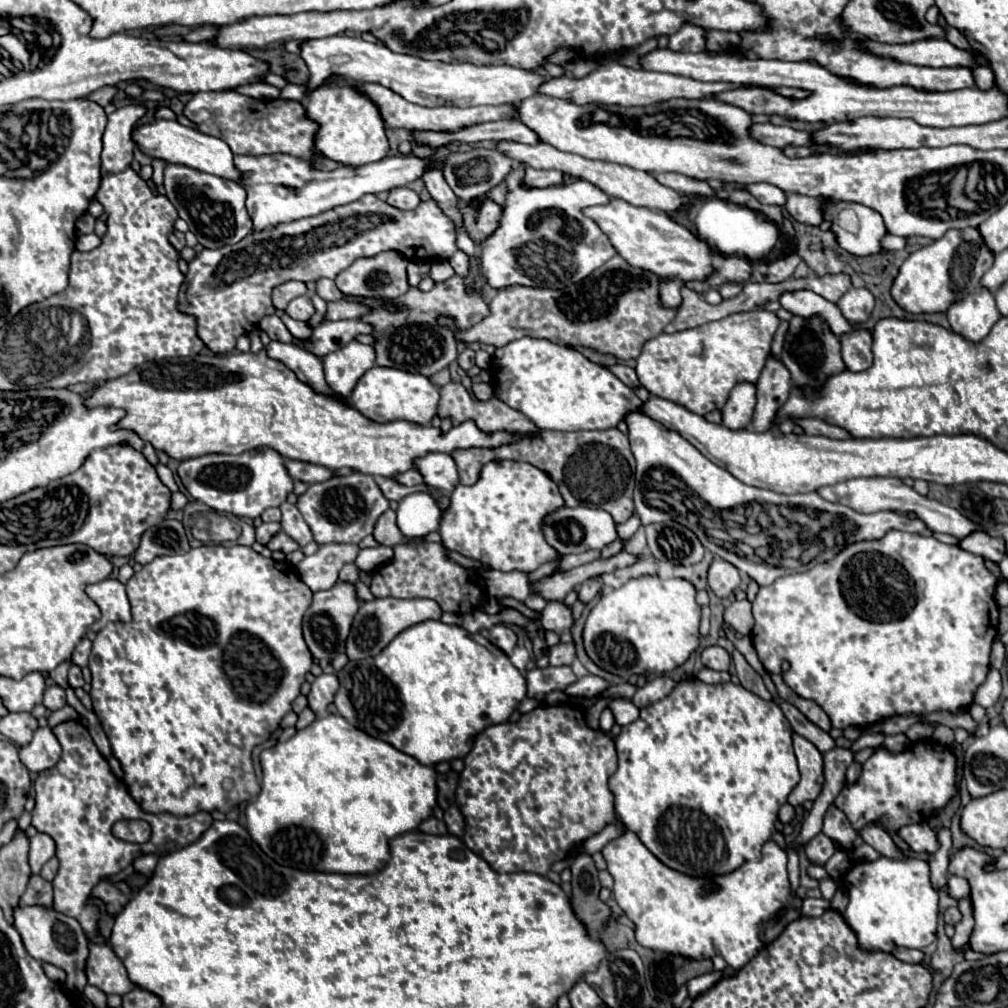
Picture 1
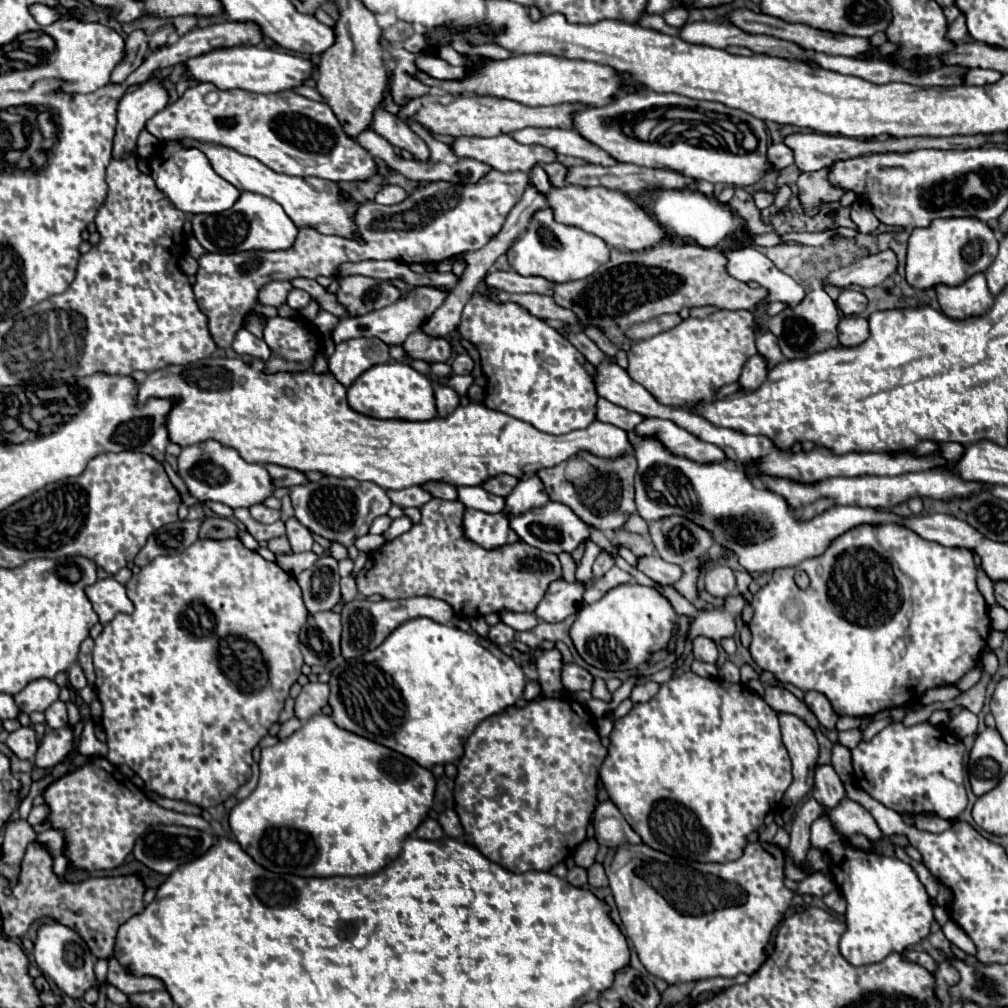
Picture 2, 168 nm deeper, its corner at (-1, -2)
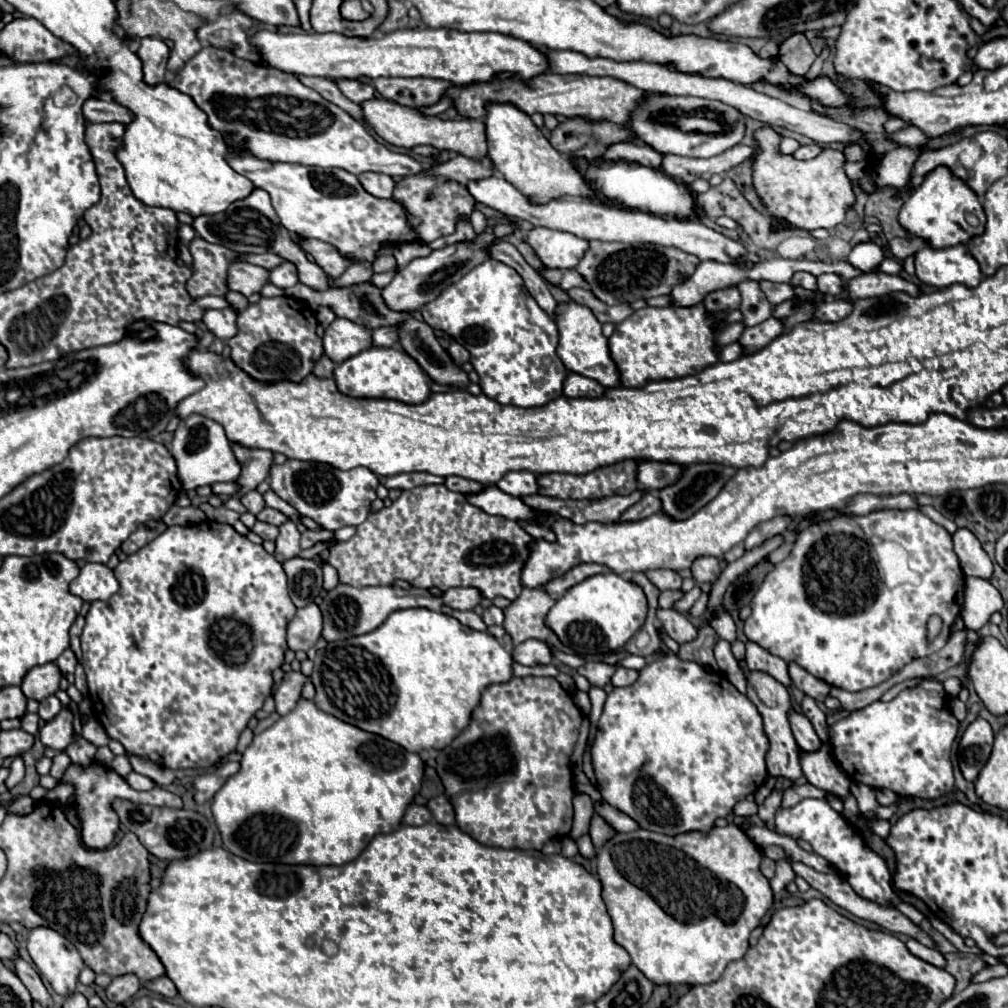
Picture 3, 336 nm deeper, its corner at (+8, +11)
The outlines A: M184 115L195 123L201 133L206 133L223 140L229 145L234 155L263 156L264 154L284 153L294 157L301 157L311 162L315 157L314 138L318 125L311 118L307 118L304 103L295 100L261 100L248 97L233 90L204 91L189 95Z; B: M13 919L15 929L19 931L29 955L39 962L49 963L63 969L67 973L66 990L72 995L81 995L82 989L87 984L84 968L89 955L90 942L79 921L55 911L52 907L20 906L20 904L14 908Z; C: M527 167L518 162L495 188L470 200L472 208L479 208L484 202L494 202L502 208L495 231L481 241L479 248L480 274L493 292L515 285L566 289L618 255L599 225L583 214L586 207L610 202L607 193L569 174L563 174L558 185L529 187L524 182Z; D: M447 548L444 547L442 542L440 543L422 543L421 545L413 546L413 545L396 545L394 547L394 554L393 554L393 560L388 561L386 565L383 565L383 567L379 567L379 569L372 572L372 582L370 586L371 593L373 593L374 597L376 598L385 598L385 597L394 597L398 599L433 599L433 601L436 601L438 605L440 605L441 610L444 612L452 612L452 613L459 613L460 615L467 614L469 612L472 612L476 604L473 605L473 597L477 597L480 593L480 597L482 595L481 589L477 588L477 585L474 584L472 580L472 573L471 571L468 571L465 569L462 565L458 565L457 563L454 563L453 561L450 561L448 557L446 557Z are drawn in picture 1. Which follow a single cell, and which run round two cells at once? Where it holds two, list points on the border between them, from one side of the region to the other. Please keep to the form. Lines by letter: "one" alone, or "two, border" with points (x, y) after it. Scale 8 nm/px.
A: one
B: one
C: one
D: one

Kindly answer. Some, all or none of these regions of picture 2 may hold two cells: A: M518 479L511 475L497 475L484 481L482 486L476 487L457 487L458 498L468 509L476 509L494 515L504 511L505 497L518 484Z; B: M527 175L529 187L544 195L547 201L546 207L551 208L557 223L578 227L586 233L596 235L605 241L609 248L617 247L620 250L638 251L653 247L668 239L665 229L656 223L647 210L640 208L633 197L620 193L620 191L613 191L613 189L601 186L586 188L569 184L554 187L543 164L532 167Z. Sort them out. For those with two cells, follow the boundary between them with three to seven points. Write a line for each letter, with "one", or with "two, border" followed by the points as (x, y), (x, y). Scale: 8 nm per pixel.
A: two, border (480, 486), (493, 494), (504, 497)
B: one

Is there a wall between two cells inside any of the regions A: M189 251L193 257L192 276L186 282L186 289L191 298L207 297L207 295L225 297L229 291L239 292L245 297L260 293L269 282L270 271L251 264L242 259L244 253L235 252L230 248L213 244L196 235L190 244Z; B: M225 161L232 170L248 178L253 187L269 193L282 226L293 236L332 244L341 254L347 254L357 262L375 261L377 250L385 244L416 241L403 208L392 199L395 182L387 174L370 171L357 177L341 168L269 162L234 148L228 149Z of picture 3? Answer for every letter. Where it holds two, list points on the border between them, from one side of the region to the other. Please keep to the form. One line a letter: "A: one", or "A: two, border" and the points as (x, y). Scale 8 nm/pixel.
A: two, border (241, 259), (237, 259), (227, 270), (227, 283), (230, 290)
B: two, border (358, 177), (358, 181), (367, 192), (377, 197), (388, 197), (391, 199)

